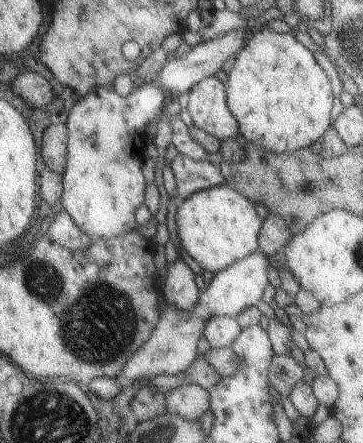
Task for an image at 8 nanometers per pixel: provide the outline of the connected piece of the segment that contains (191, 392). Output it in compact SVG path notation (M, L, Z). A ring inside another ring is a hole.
M187 384L178 386L164 396L164 409L185 420L199 420L201 414L209 408L207 390Z

